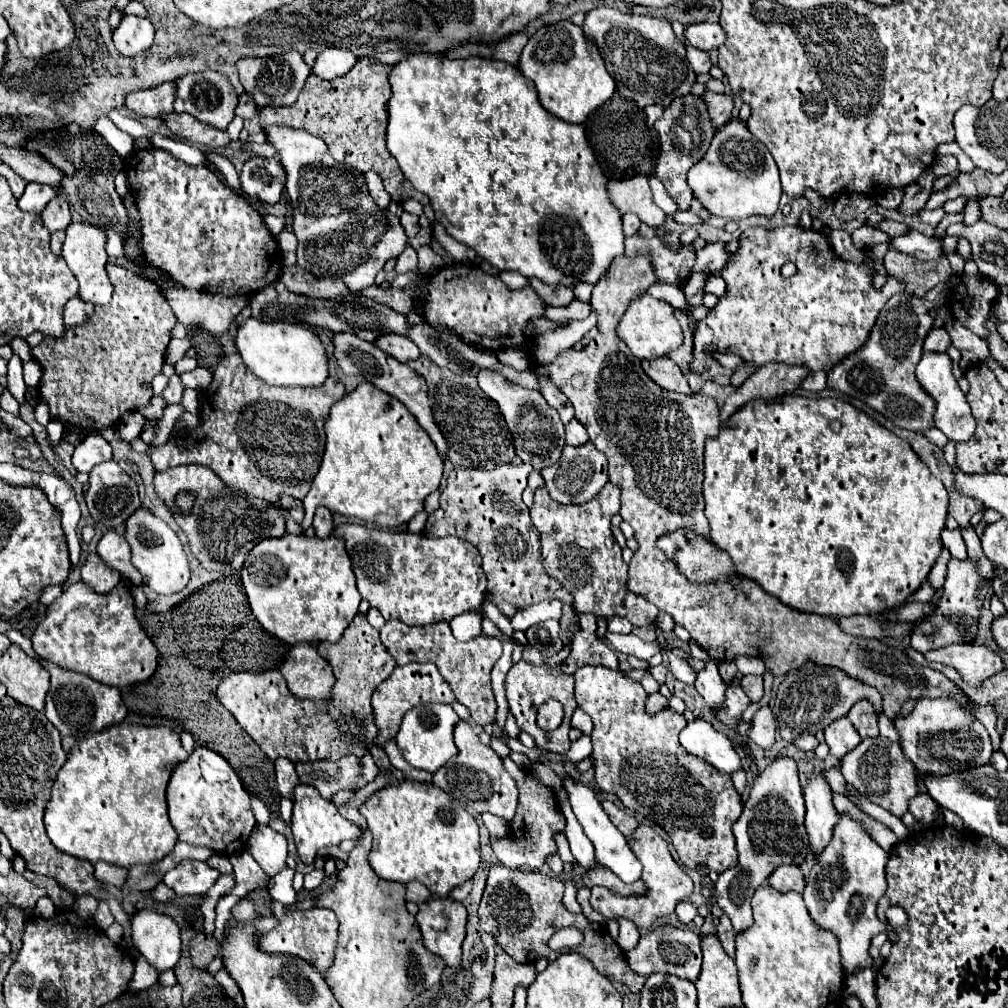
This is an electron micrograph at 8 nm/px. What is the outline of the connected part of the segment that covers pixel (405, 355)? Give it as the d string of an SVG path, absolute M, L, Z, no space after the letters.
M398 334L380 336L374 344L376 344L380 350L384 350L386 354L394 356L396 360L400 360L400 362L410 362L410 360L420 358L418 346L412 344L412 340L408 340L408 338L404 338L404 336L398 336Z

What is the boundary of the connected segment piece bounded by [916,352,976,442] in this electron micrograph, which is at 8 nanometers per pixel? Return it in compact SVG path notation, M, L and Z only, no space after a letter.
M924 352L920 364L916 366L916 378L922 384L922 388L936 400L936 414L934 414L934 422L936 428L940 428L952 442L964 442L970 438L970 434L974 432L976 424L970 412L970 406L966 402L964 392L960 390L954 374L952 374L952 360L948 354L940 354L940 352Z

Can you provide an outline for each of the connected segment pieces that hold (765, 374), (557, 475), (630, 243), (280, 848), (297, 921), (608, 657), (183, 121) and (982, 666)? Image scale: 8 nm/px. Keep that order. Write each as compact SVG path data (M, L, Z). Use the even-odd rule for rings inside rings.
M766 364L760 366L728 400L724 402L720 410L720 418L726 420L730 414L734 414L740 406L754 398L774 400L782 394L794 392L802 380L808 376L808 366L788 366L788 364Z
M588 440L584 446L564 446L560 460L540 472L544 478L544 484L550 492L550 496L560 502L560 504L584 504L588 502L606 482L608 482L608 468L606 468L606 458L592 446Z
M638 234L626 238L626 256L638 256L638 254L650 254L652 266L656 270L658 280L670 282L670 284L684 284L688 270L694 264L694 250L690 246L680 246L676 252L668 250L658 238L644 240Z
M268 824L254 826L246 850L270 878L286 868L286 856L288 856L286 836L276 832Z
M270 900L272 916L278 920L278 926L258 938L258 948L266 954L282 954L282 956L294 956L308 960L308 964L316 966L318 972L326 972L328 966L332 966L332 956L336 954L336 942L338 942L338 918L332 910L294 910L290 912L288 904L282 904L278 900Z
M582 614L580 622L582 622L582 630L572 640L572 654L566 658L562 672L572 674L584 664L604 664L624 674L624 670L620 670L618 666L616 654L610 650L606 642L598 640L596 636L596 618L592 614Z
M170 112L170 114L160 114L160 120L166 124L166 128L170 132L174 132L176 136L180 136L180 138L192 142L192 144L212 146L212 148L230 144L230 138L228 138L226 132L208 126L208 124L192 118L190 114Z
M982 642L930 650L924 654L924 658L928 662L952 666L960 674L960 678L968 682L968 686L982 686L984 680L1004 670L1000 654Z

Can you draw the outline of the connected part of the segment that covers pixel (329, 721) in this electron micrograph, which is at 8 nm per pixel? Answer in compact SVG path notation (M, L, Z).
M358 612L336 644L320 642L316 648L326 660L330 660L336 676L336 686L332 690L330 702L296 698L288 690L280 670L250 674L234 672L226 676L216 688L216 698L226 710L232 712L236 722L266 752L270 760L340 760L346 754L364 756L366 748L372 748L372 742L376 738L376 724L370 708L370 696L376 686L386 680L388 674L392 674L392 670L396 668L392 656L380 642L378 630L368 624L366 614Z

